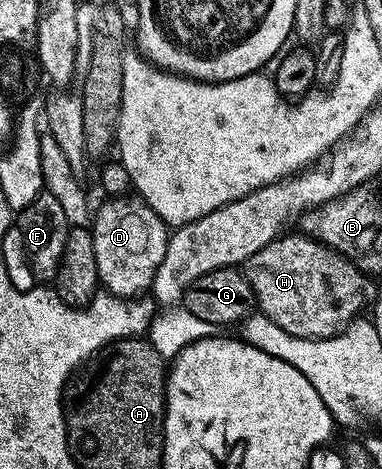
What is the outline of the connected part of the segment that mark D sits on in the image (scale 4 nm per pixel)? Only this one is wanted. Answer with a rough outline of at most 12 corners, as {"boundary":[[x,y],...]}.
{"boundary":[[138,196],[93,217],[112,297],[152,288],[169,227]]}

